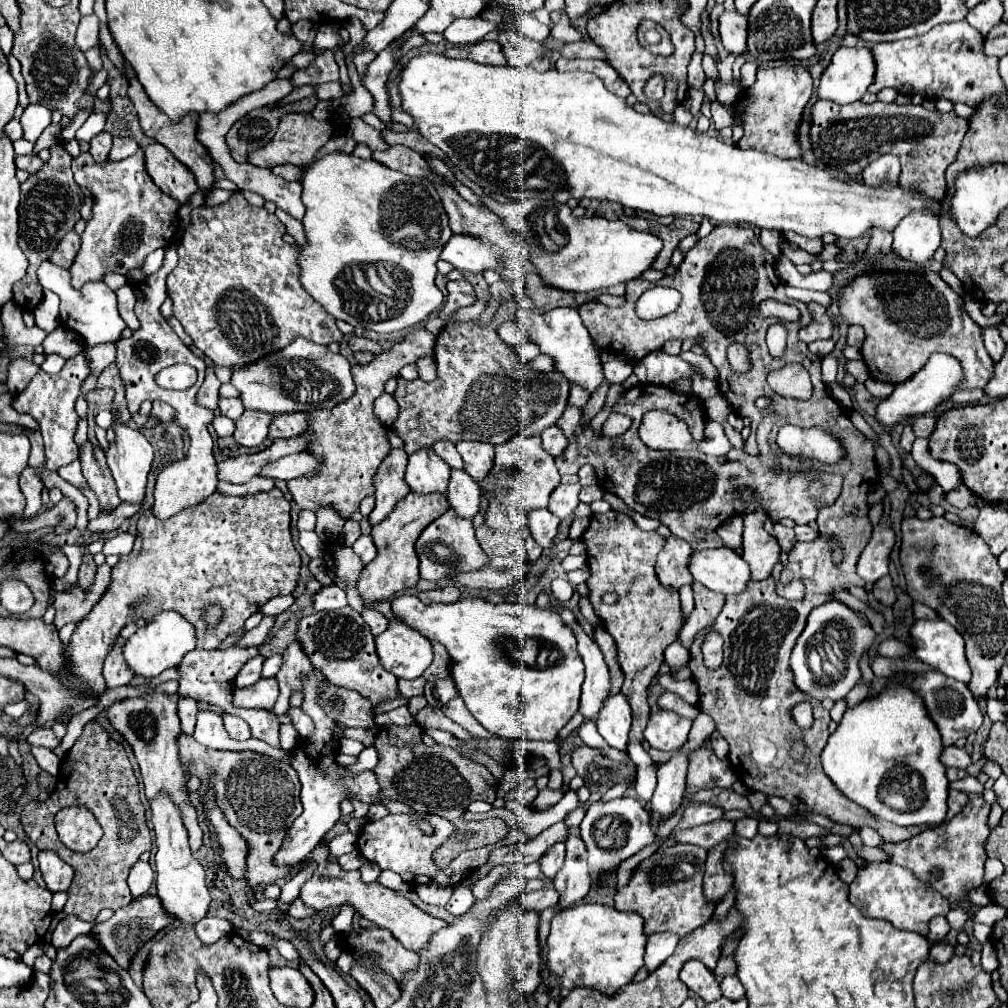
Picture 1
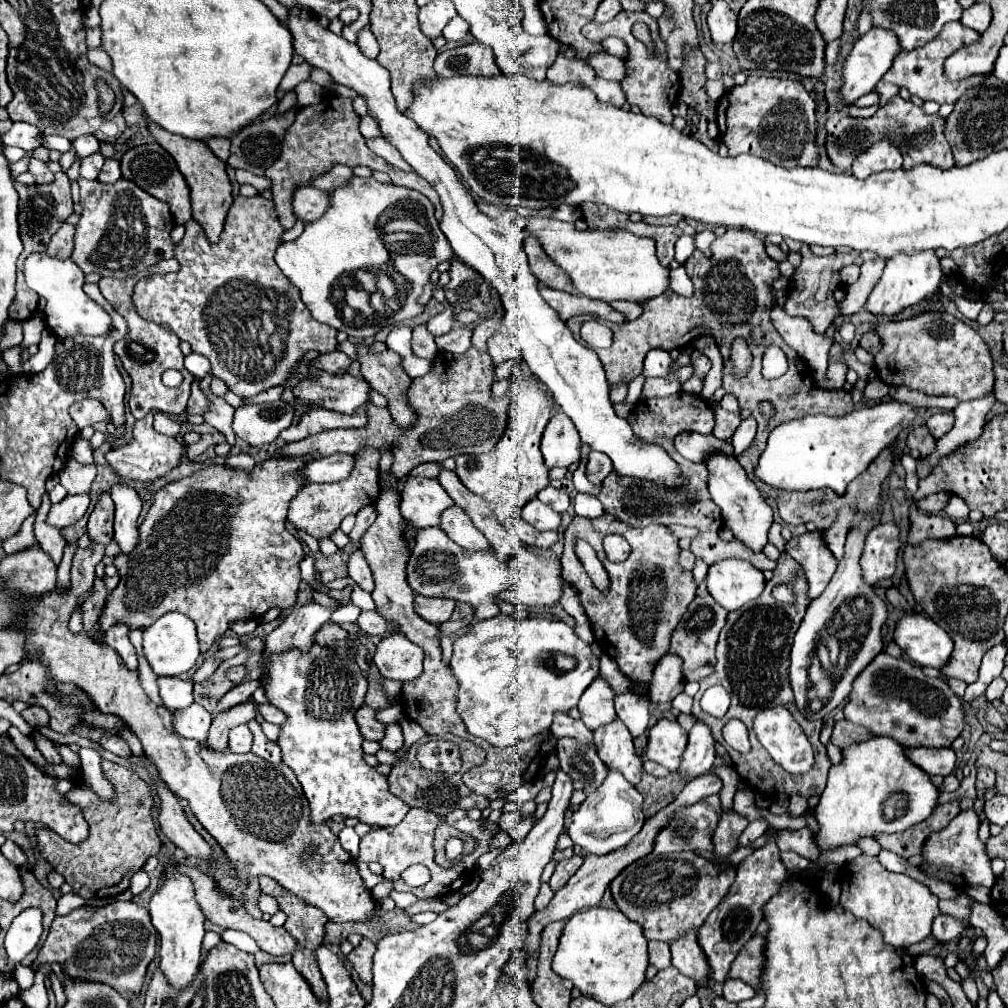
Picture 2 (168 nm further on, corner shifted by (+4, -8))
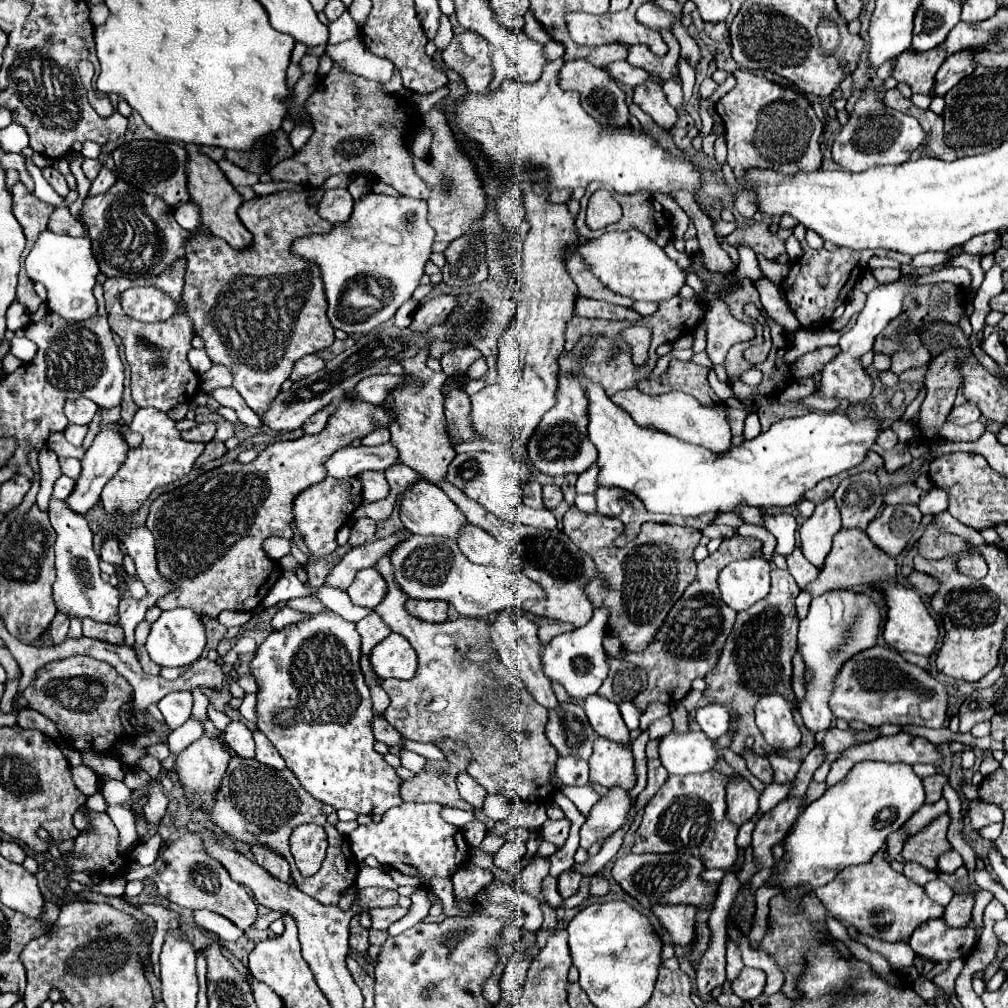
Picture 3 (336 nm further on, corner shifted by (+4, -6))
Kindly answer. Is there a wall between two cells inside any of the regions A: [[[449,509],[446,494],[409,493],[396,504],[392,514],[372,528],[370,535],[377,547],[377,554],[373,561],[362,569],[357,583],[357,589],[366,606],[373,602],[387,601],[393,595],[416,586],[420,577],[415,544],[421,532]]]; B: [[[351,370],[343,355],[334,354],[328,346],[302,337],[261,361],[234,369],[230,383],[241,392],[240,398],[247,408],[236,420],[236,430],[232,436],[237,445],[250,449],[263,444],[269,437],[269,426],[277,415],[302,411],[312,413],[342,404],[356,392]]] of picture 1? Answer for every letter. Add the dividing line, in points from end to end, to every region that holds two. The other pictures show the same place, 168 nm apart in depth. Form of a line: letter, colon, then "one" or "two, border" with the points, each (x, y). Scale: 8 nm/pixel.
A: one
B: two, border (247, 408), (269, 410), (278, 414)

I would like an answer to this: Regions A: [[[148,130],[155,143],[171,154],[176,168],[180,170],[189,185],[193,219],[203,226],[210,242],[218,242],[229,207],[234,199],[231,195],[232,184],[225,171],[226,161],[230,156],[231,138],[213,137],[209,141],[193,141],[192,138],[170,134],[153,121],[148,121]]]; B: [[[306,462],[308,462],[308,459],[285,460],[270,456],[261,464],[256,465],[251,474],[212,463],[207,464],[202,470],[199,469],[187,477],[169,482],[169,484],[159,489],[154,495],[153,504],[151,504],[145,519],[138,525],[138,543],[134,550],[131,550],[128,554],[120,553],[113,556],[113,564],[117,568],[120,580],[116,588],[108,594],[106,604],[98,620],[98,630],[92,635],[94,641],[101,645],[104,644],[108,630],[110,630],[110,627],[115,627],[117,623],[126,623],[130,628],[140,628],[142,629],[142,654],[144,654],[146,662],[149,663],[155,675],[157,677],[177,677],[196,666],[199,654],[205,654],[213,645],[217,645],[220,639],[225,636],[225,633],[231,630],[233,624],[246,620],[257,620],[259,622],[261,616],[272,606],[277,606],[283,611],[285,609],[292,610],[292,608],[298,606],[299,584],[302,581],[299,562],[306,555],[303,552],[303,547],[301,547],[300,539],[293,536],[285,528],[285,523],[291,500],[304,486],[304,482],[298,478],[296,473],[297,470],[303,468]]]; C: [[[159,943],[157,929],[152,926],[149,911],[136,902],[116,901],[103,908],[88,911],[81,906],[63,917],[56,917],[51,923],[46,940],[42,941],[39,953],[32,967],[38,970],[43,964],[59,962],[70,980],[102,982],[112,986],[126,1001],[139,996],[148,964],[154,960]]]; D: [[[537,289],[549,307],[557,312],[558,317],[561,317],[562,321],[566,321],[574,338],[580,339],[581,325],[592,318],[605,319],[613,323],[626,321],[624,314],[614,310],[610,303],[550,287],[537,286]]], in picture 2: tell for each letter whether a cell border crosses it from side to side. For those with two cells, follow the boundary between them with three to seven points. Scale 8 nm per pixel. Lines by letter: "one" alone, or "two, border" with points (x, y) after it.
A: two, border (206, 141), (206, 145), (225, 163)
B: two, border (142, 629), (169, 611), (175, 610), (184, 613), (194, 623), (200, 652)
C: one
D: two, border (593, 317), (589, 313), (584, 313), (572, 316), (566, 321)

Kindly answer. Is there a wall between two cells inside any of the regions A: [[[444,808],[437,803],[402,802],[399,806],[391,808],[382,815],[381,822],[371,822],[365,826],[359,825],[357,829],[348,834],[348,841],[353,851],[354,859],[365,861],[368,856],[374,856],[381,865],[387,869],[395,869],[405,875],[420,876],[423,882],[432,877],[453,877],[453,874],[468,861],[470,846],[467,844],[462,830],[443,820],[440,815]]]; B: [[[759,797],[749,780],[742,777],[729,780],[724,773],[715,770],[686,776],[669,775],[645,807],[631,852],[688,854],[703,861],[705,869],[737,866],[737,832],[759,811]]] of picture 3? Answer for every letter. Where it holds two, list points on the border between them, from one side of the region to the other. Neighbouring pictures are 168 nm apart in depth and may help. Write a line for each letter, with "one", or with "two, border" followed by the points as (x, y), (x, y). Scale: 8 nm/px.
A: one
B: two, border (729, 780), (725, 786), (725, 813), (731, 821), (739, 826)

